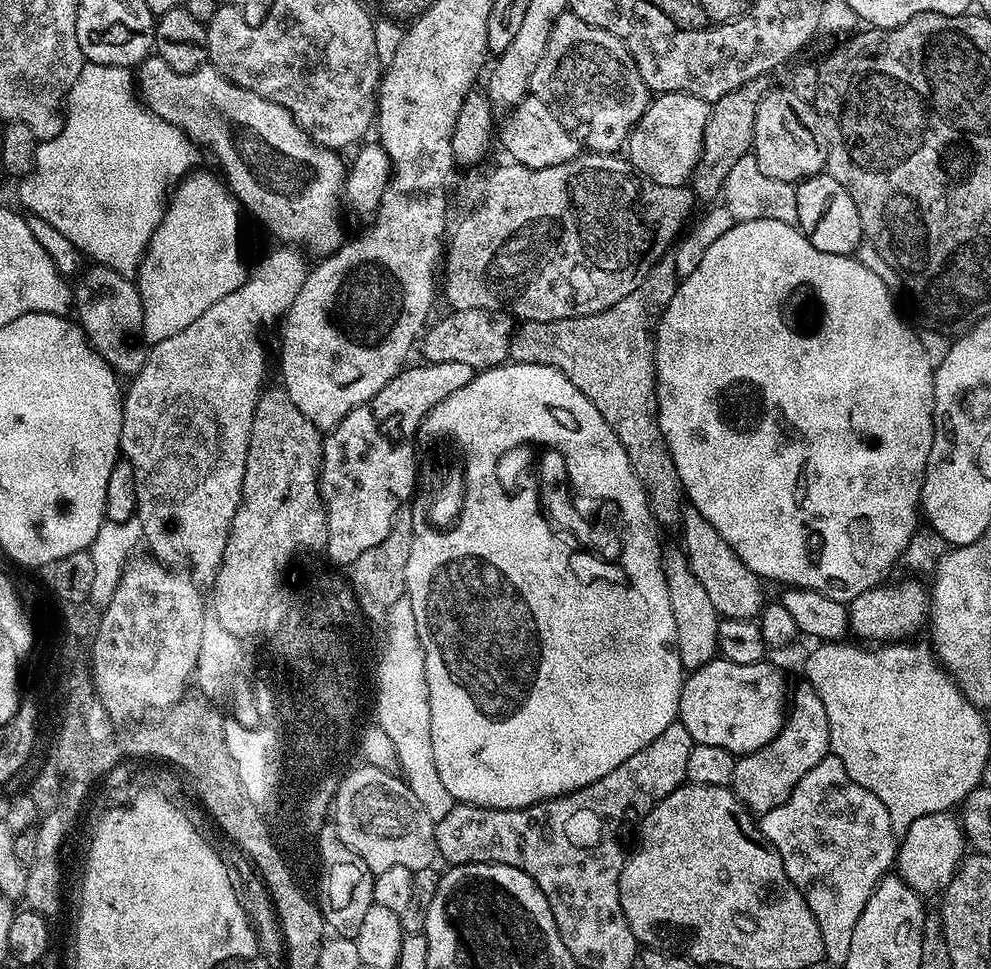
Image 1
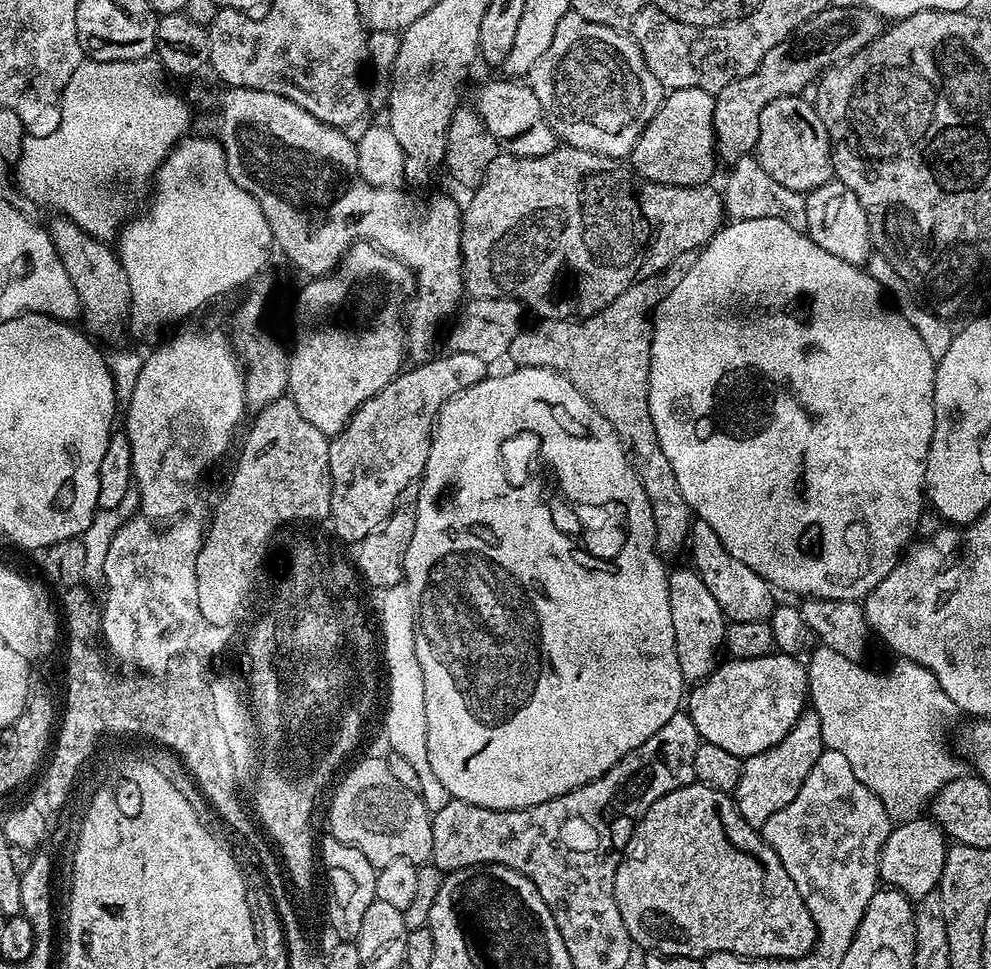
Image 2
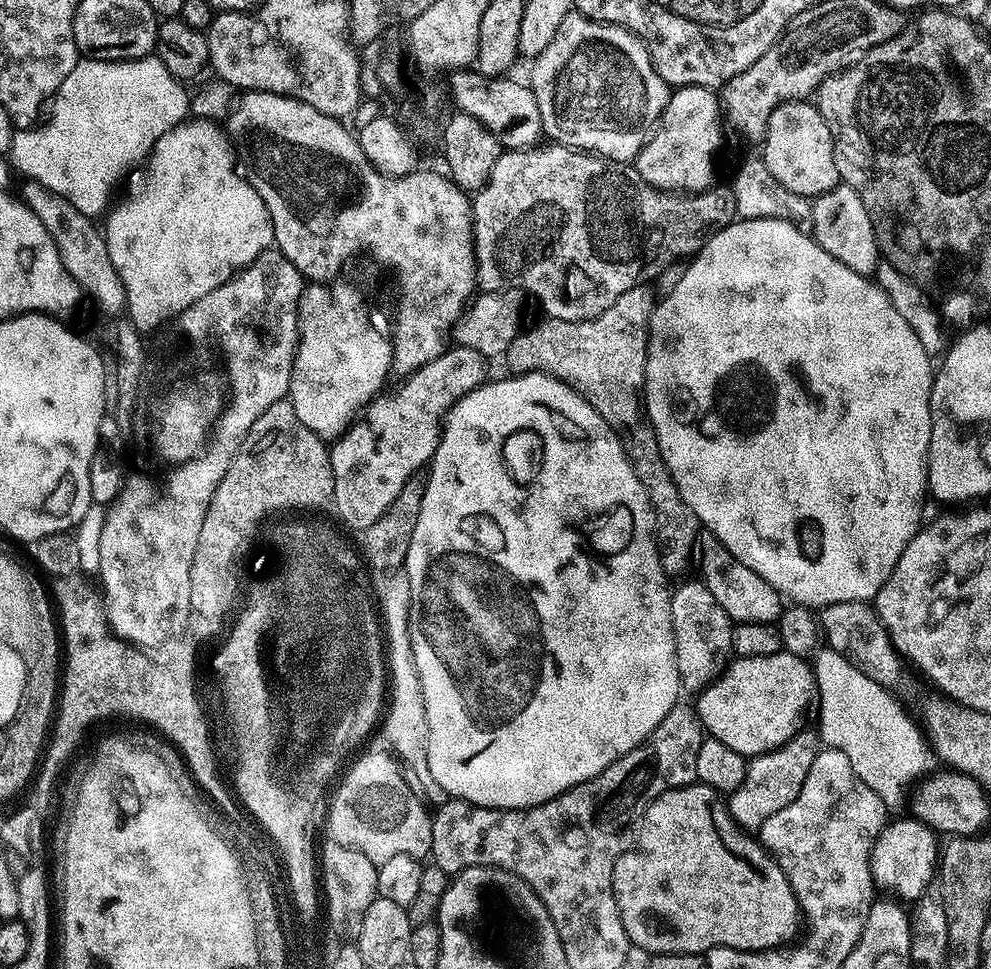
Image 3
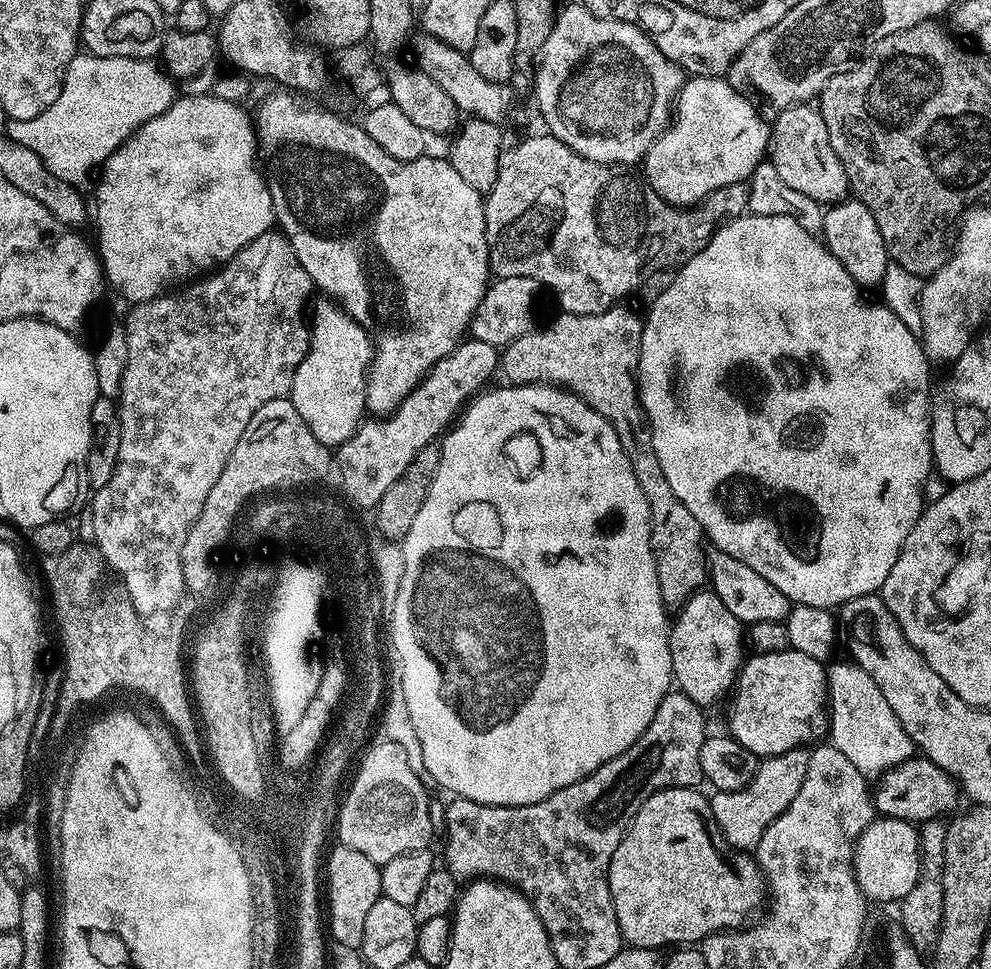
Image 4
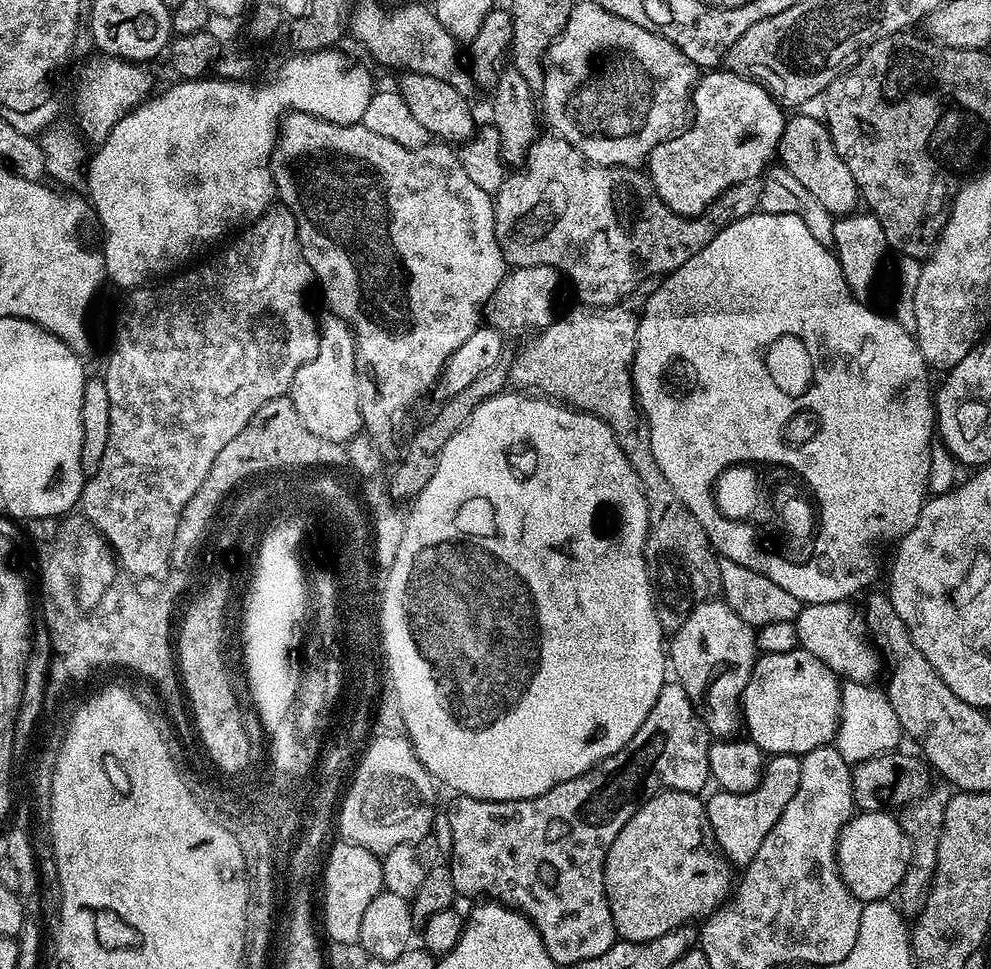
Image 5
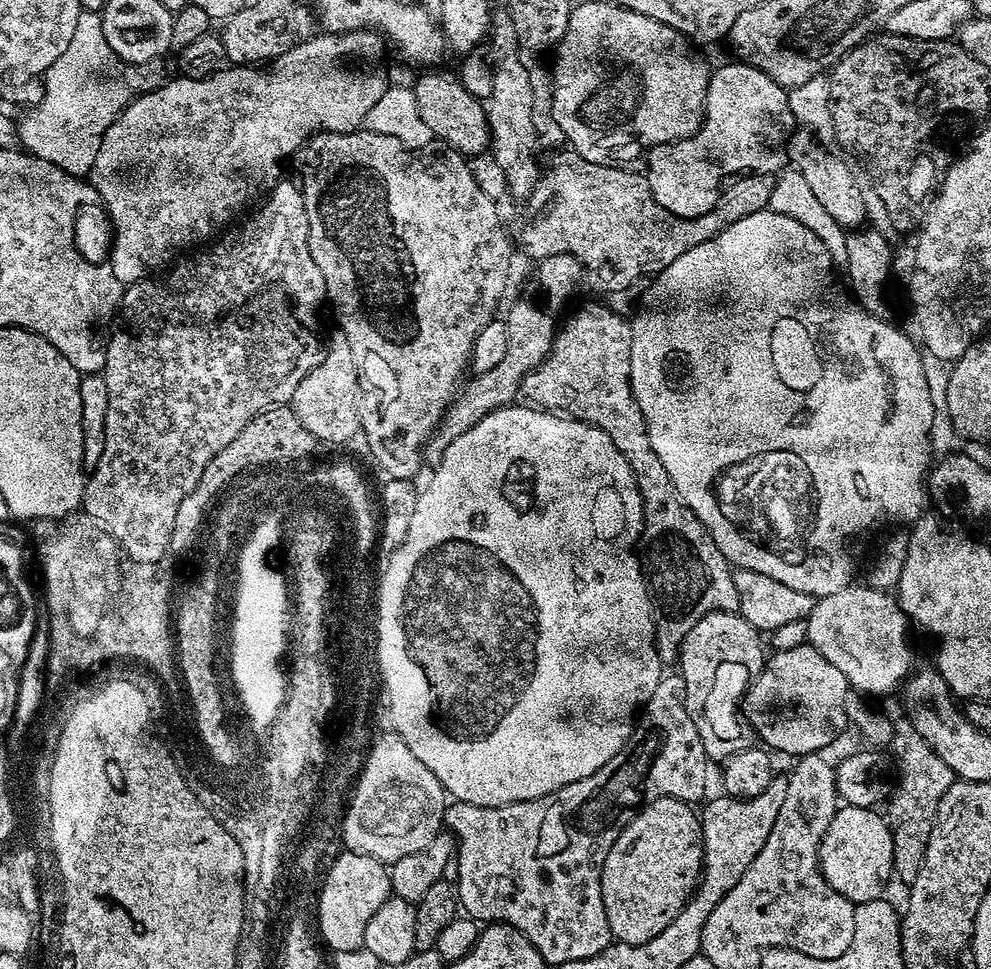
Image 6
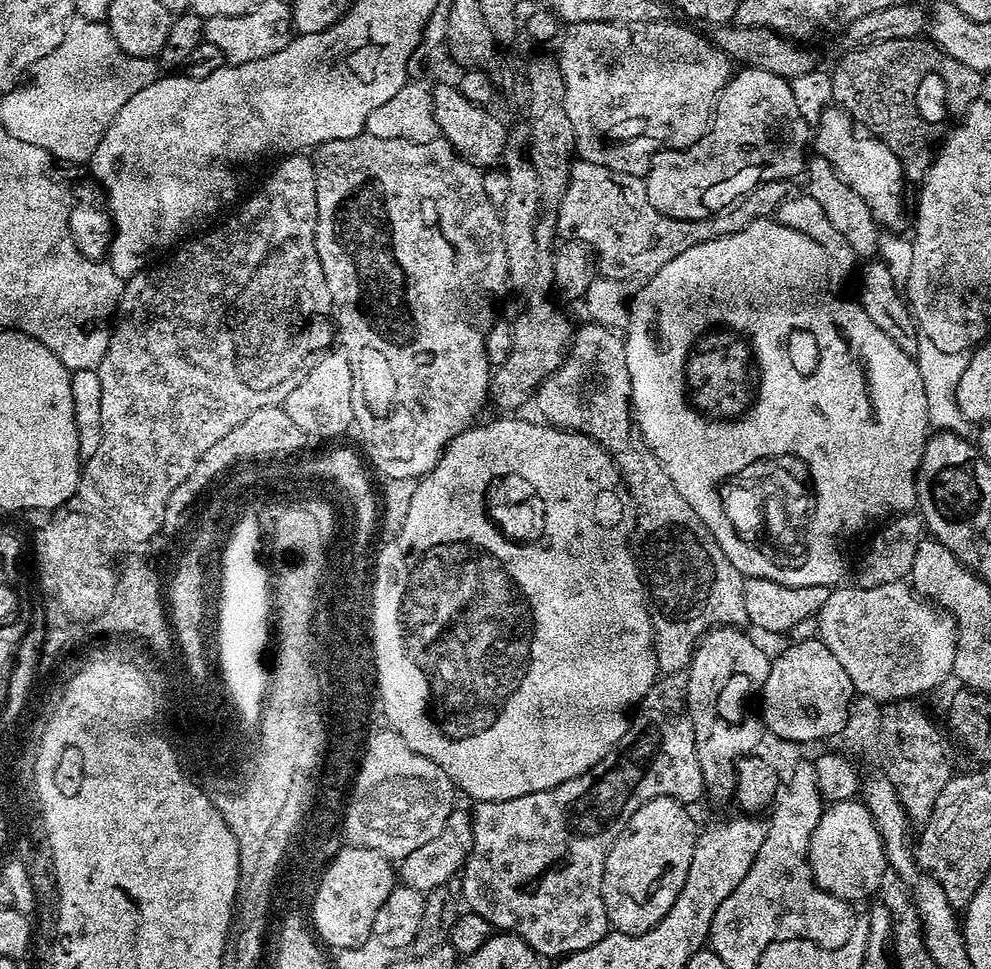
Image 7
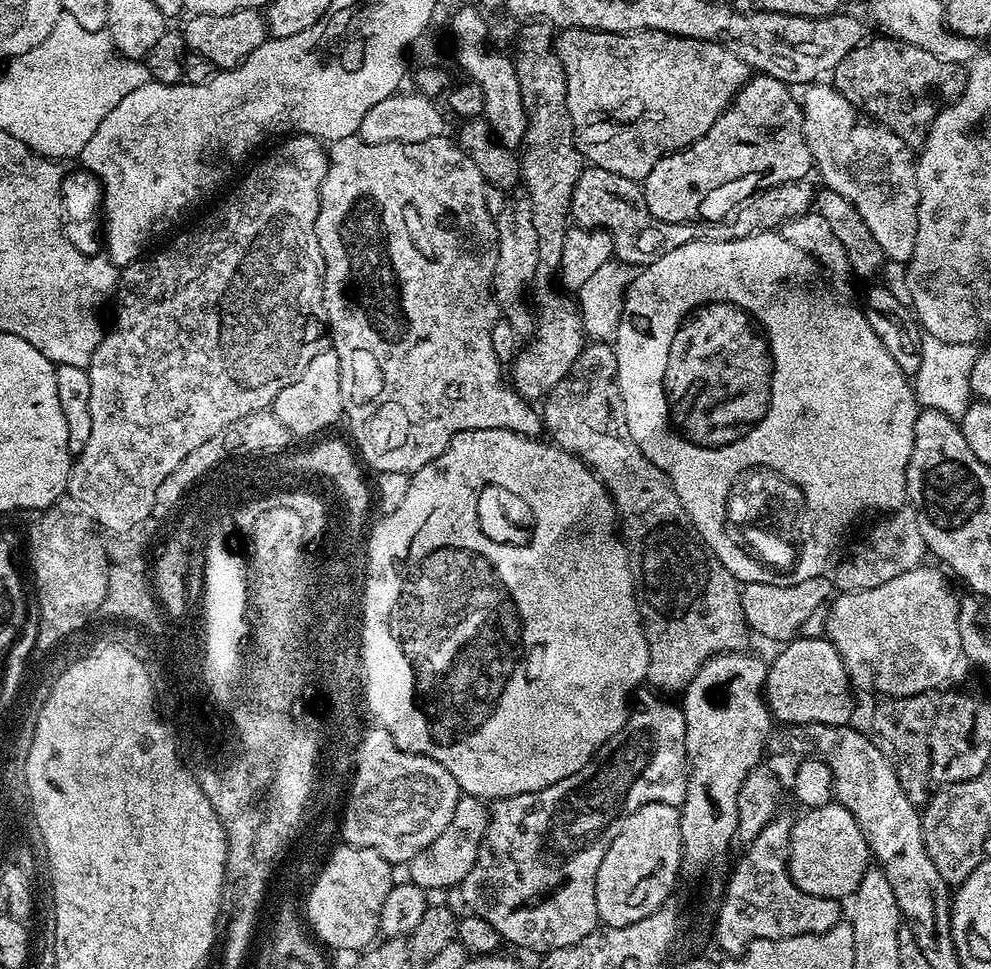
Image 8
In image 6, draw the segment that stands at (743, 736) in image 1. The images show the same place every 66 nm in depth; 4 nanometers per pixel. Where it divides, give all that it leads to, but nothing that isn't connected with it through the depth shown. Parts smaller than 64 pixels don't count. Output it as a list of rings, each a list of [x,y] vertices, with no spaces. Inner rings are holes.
[[[805,643],[802,646],[794,646],[794,650],[782,650],[781,652],[773,651],[771,655],[765,659],[764,667],[759,672],[755,673],[754,679],[748,685],[746,693],[746,719],[754,729],[757,737],[761,736],[763,743],[767,745],[773,753],[785,752],[791,758],[799,758],[801,756],[808,756],[811,752],[823,753],[824,748],[828,748],[836,740],[836,735],[843,730],[848,724],[848,692],[850,693],[850,685],[846,674],[842,674],[842,670],[838,670],[832,662],[826,662],[826,658],[822,658],[822,654],[818,654],[818,650],[814,650],[812,645]]]

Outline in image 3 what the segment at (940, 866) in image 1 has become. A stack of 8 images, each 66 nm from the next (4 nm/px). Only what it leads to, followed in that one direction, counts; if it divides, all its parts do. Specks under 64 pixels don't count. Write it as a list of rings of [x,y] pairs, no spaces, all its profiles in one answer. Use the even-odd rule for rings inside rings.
[[[907,818],[884,825],[872,848],[872,883],[881,893],[891,894],[900,902],[915,902],[933,883],[938,872],[937,833],[920,820]]]

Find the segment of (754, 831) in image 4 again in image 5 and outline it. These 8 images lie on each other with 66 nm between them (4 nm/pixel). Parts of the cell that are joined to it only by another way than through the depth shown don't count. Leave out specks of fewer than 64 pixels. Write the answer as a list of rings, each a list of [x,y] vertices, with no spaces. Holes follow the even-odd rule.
[[[772,756],[764,765],[762,782],[758,782],[754,790],[746,794],[716,790],[712,797],[707,797],[708,826],[714,837],[715,847],[729,865],[740,870],[747,868],[754,854],[758,854],[758,849],[762,847],[766,834],[774,830],[774,822],[782,818],[782,810],[786,810],[790,798],[794,798],[800,777],[799,756]]]

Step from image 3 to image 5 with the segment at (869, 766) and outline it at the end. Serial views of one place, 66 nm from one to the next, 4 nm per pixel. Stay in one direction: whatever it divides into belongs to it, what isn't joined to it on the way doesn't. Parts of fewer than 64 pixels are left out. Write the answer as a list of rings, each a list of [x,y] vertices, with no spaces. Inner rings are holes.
[[[845,683],[840,689],[840,726],[836,729],[834,747],[849,765],[861,764],[875,756],[885,756],[887,752],[897,751],[901,747],[902,733],[898,714],[890,706],[887,691],[880,692],[871,683]]]

